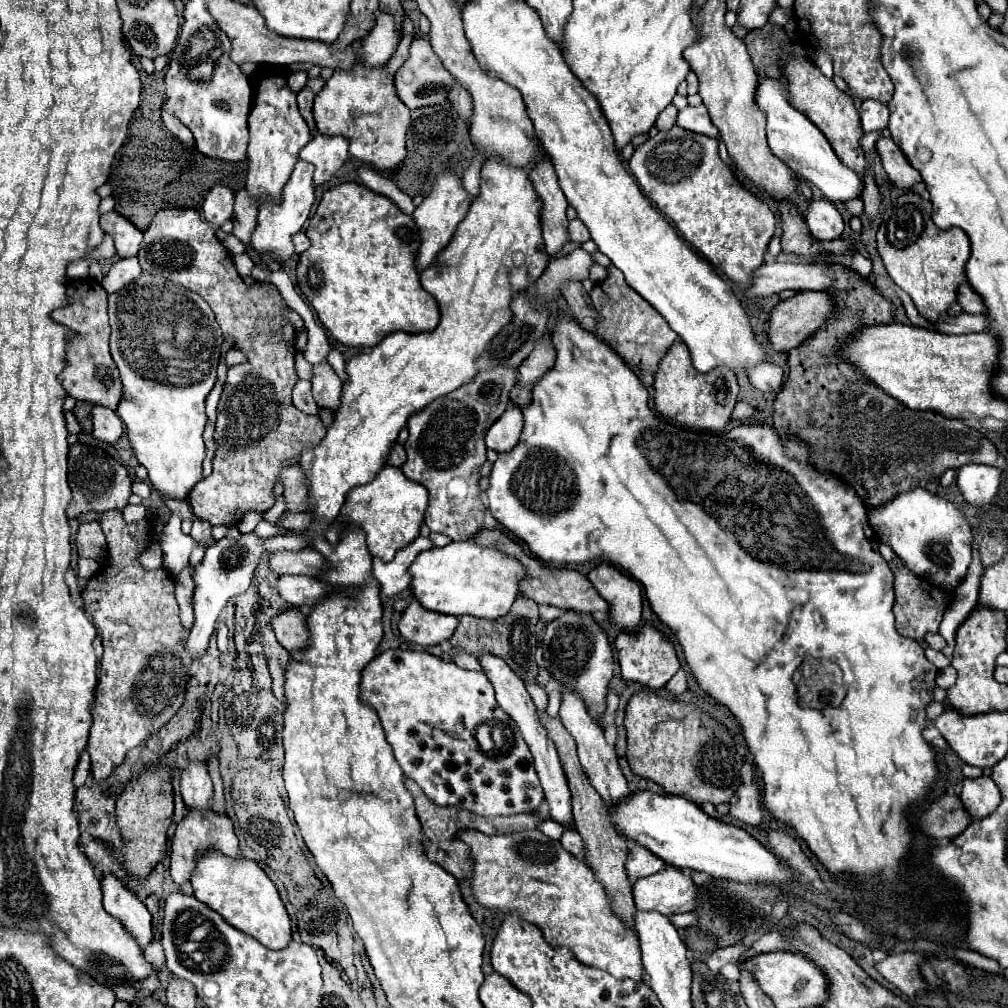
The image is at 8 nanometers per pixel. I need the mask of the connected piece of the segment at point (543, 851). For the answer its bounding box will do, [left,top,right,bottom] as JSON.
[460,830,644,982]

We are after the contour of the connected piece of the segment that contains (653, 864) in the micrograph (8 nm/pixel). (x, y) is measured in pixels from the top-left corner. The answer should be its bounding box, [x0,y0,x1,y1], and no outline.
[626,844,666,878]

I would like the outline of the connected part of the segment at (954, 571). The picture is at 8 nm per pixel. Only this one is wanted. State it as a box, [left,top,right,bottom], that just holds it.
[868,488,972,590]

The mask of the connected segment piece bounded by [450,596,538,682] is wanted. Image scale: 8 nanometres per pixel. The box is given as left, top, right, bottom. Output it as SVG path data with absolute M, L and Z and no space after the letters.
M518 596L514 606L510 608L510 612L498 620L482 620L482 618L474 618L474 616L460 616L458 618L458 628L454 632L454 636L450 638L454 648L466 650L470 654L496 654L500 658L506 660L506 664L518 672L518 676L524 682L532 682L538 674L538 666L534 660L534 650L536 650L536 624L538 624L538 604L532 602L530 598Z

